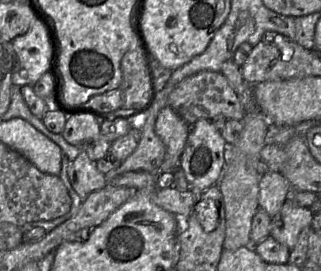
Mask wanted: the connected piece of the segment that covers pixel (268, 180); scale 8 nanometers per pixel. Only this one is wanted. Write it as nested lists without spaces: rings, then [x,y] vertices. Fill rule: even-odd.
[[[279,172],[265,173],[259,182],[259,207],[275,216],[289,198],[292,186]]]

